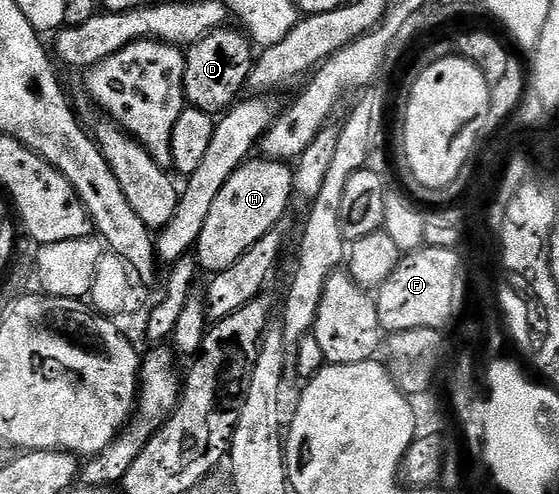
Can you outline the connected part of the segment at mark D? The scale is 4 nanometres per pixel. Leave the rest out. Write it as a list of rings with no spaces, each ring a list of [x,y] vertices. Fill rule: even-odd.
[[[231,27],[214,28],[186,49],[183,95],[190,107],[219,114],[232,107],[240,99],[239,91],[247,88],[253,63],[253,45],[238,27]]]

